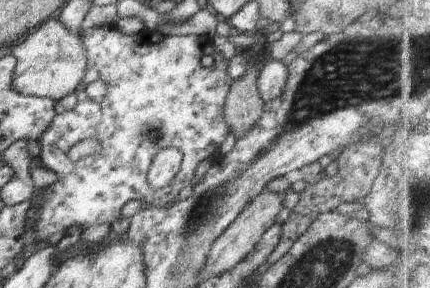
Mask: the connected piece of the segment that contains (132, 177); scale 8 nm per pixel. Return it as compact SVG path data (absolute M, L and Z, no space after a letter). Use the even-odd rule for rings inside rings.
M115 25L111 26L101 26L99 28L85 28L77 33L80 41L82 42L84 51L86 52L86 73L80 85L74 90L74 94L77 95L78 101L74 109L67 111L63 114L57 114L53 117L51 124L45 129L45 132L39 137L39 147L41 148L41 153L39 153L38 161L42 164L43 168L51 170L57 174L59 181L45 187L43 191L43 202L41 203L41 209L39 209L39 219L37 219L37 235L38 239L49 239L55 233L67 233L70 227L78 227L82 230L101 225L111 226L119 217L121 217L121 209L129 201L137 200L141 201L144 205L154 205L157 209L161 210L167 208L167 205L172 205L175 201L175 197L180 193L182 189L187 186L191 186L191 180L193 175L195 176L196 168L204 161L213 159L218 151L219 147L223 144L223 141L229 135L230 130L226 125L226 120L224 119L224 104L227 98L227 93L230 91L230 86L232 83L231 77L228 75L228 63L221 54L219 54L213 47L211 39L207 36L169 36L166 34L161 34L157 31L152 31L145 29L143 32L137 34L122 34ZM96 80L105 82L107 85L107 95L101 99L101 101L91 100L85 93L86 86ZM85 136L93 136L97 139L100 144L101 151L99 154L88 156L87 158L81 159L80 161L73 162L67 158L68 149L79 141L79 139ZM174 148L177 149L182 154L183 165L180 166L181 171L178 171L177 175L183 175L183 179L175 179L173 183L165 188L151 188L148 185L146 176L148 175L149 167L151 166L152 160L155 155L163 149Z

